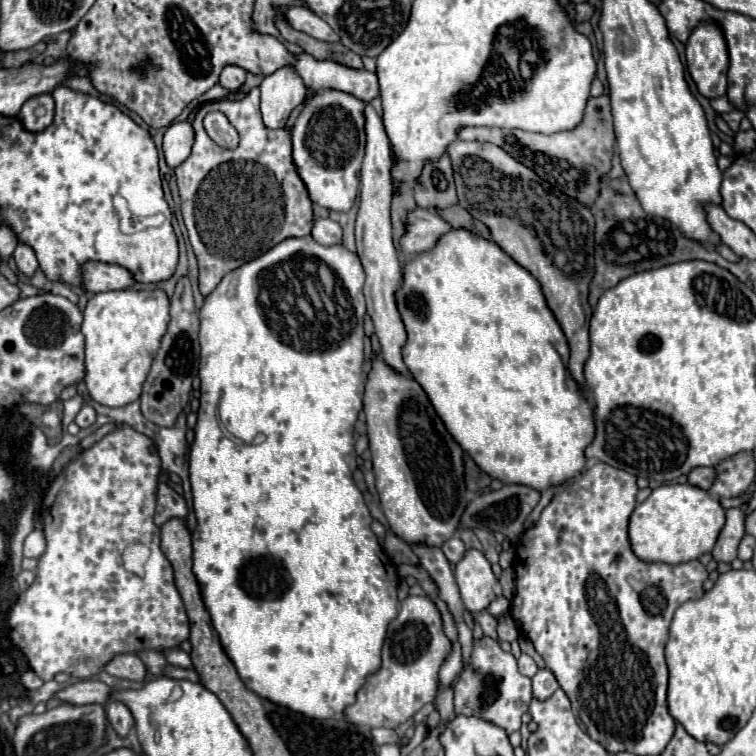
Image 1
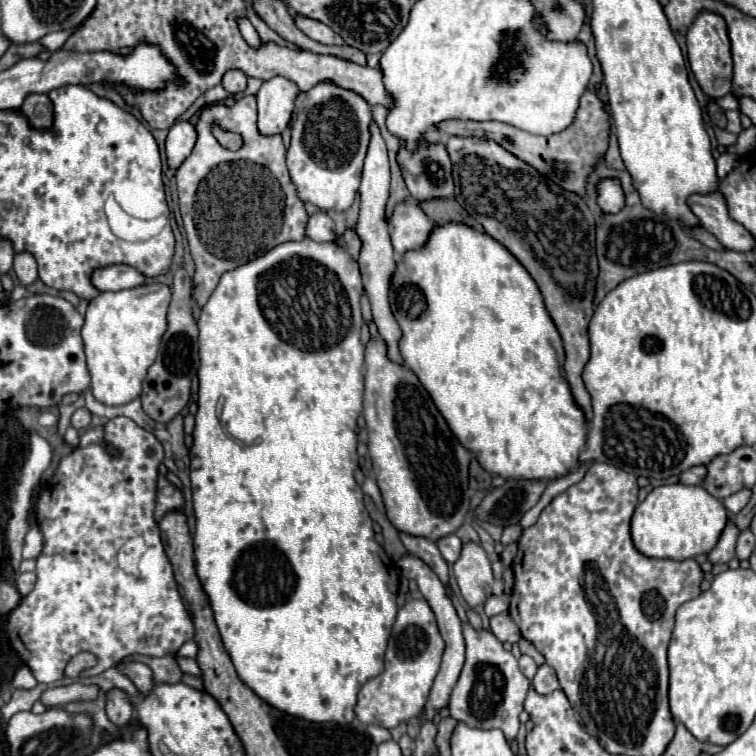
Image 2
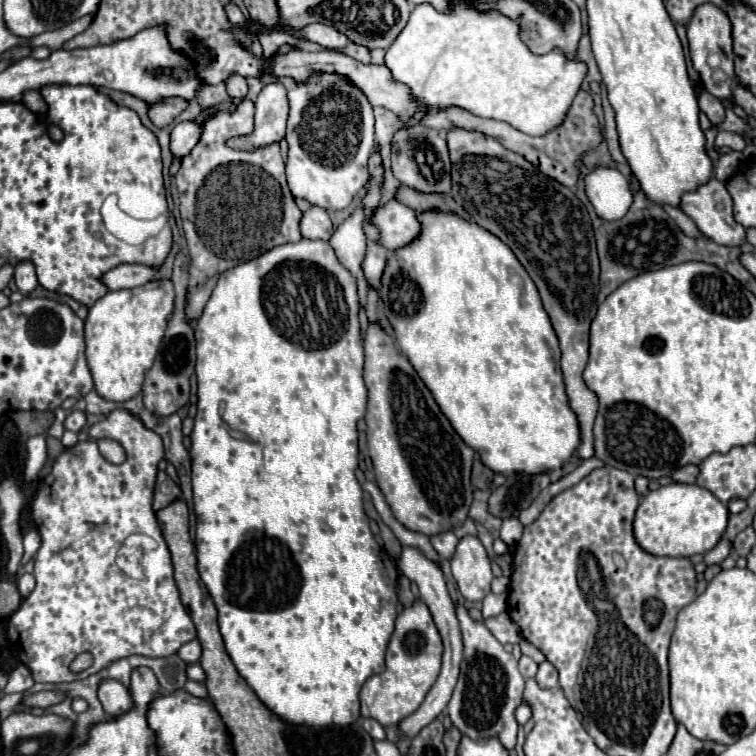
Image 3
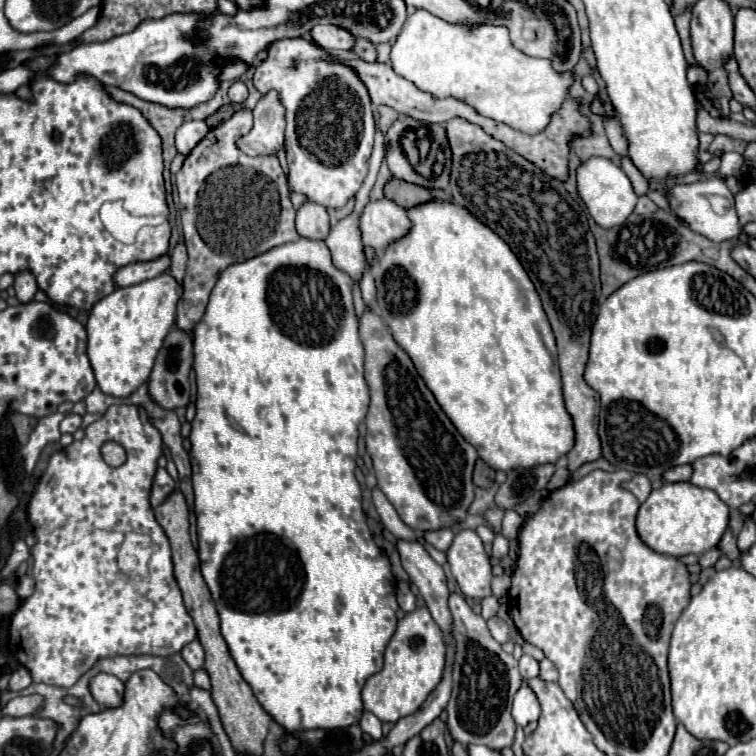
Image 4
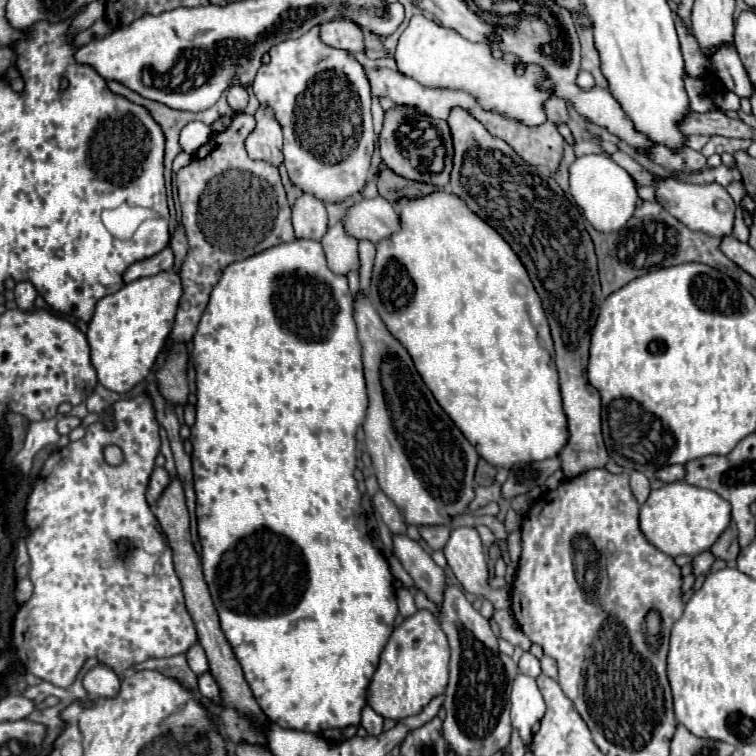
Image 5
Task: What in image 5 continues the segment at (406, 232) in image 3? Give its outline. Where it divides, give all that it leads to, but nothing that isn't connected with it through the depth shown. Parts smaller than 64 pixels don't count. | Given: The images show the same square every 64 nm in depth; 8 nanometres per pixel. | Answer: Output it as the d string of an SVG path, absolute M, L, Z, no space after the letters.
M382 196L372 200L364 198L356 202L352 208L348 208L344 226L350 236L378 244L380 240L400 230L400 214Z

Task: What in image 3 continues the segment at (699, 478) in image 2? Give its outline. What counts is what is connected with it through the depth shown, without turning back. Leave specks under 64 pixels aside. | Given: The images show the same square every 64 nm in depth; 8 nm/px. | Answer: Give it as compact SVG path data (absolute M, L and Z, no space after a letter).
M690 464L688 468L678 468L678 470L672 474L672 478L674 478L674 482L686 482L686 484L694 484L694 482L696 482L696 478L698 478L698 474L700 474L700 468Z

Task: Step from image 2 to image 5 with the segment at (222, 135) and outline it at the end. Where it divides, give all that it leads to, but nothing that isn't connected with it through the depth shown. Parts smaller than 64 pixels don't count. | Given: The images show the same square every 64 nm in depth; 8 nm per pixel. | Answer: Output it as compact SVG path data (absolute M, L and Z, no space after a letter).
M260 106L254 114L256 128L254 132L244 140L246 152L254 160L268 160L270 164L280 166L284 162L282 156L282 128L278 120L274 118L274 112L270 108Z

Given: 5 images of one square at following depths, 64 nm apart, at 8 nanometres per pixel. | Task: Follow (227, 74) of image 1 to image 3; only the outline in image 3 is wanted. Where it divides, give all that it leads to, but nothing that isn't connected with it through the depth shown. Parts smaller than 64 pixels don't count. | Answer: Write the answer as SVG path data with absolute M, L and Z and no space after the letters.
M232 74L228 80L226 80L226 92L232 100L242 100L246 98L246 92L248 92L248 86L246 86L246 78L244 76L238 76L238 74Z

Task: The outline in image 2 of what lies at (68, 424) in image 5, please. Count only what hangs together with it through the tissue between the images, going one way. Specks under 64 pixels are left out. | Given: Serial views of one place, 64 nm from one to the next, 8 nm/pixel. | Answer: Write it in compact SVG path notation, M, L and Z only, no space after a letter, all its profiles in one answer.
M78 408L72 416L72 426L76 430L86 430L90 426L90 420L92 420L92 414L88 408Z

